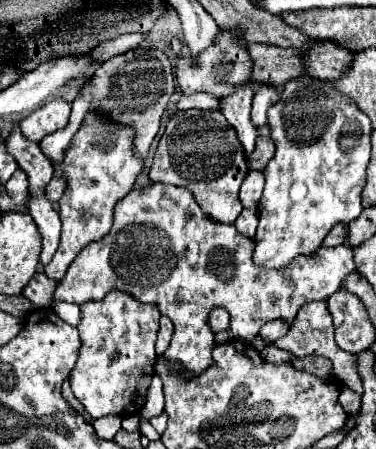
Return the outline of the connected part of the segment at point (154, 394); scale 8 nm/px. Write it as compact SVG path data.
M158 376L152 378L152 384L148 388L148 396L146 396L146 404L140 410L140 416L144 420L158 416L164 412L164 394L162 394L162 380Z

